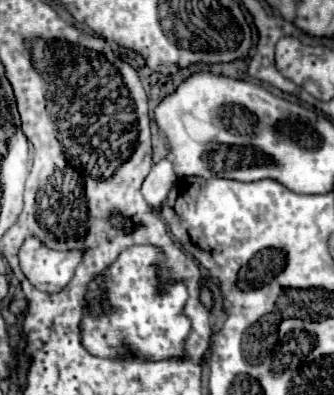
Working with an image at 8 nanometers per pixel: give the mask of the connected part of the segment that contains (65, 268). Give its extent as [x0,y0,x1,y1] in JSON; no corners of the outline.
[18,236,82,292]

